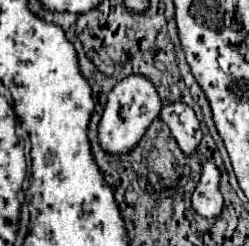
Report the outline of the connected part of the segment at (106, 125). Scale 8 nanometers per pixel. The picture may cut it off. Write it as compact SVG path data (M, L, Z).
M129 76L121 80L109 94L109 100L105 104L103 116L99 120L99 146L105 154L121 156L129 154L139 140L143 138L149 124L159 116L161 112L161 100L157 96L155 86L145 76Z

